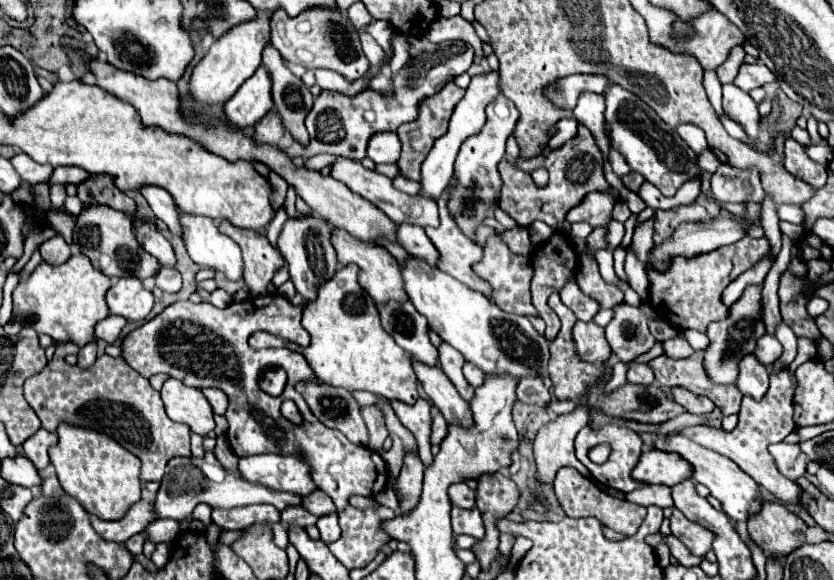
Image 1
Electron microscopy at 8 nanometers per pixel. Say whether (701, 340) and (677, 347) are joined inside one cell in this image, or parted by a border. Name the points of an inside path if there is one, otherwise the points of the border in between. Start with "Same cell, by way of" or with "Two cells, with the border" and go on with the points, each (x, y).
Two cells, with the border (680, 334), (686, 339), (686, 342), (688, 342), (688, 344), (697, 353)

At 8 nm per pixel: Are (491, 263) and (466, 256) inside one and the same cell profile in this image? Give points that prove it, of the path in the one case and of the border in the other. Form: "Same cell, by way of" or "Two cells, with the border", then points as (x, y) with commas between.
Two cells, with the border (483, 247), (483, 258), (472, 266), (472, 270), (492, 287), (491, 299)

